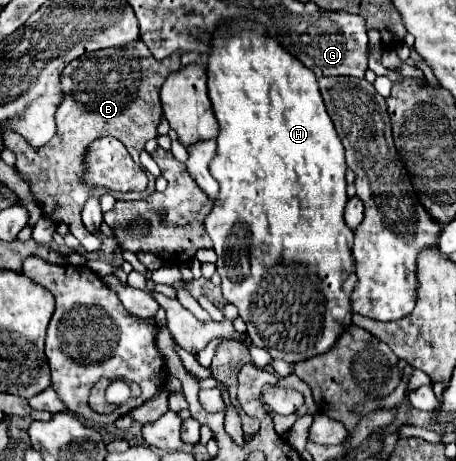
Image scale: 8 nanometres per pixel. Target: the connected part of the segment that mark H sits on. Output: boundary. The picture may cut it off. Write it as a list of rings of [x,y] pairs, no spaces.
[[[244,26],[244,30],[240,30],[240,34],[224,34],[224,30],[220,30],[220,34],[216,34],[216,38],[212,38],[212,42],[208,42],[206,74],[208,74],[210,102],[214,108],[214,116],[220,124],[220,134],[216,138],[218,150],[216,150],[214,160],[210,162],[212,176],[220,184],[220,194],[214,202],[212,212],[204,220],[204,228],[210,234],[210,238],[214,242],[214,250],[218,254],[216,270],[222,278],[224,300],[232,302],[238,308],[240,318],[246,322],[246,328],[248,328],[246,334],[250,336],[250,340],[256,346],[270,352],[272,358],[280,358],[288,364],[304,362],[308,358],[324,354],[328,348],[332,348],[336,344],[336,340],[340,338],[340,334],[344,330],[348,330],[350,318],[352,318],[350,296],[352,296],[352,290],[354,290],[358,278],[354,274],[354,258],[352,258],[354,232],[346,226],[344,216],[342,216],[344,206],[348,202],[346,180],[344,180],[346,162],[344,162],[342,142],[326,112],[324,100],[320,98],[318,78],[302,62],[296,62],[296,58],[292,58],[292,54],[288,54],[288,50],[284,50],[280,46],[280,42],[276,42],[274,38],[268,38],[268,34],[264,34],[264,30],[260,30],[260,26]]]

